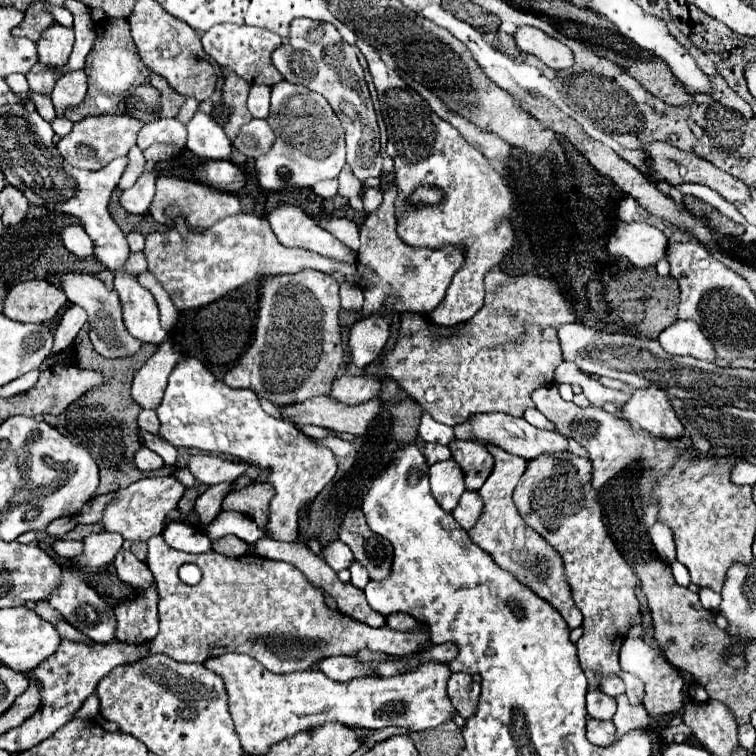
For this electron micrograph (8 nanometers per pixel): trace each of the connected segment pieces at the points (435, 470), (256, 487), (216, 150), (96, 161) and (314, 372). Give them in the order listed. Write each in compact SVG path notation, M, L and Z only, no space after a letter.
M449 458L429 466L429 484L431 494L439 502L439 506L445 512L453 512L459 504L461 494L465 492L463 470L459 468L459 464L453 458Z
M257 482L237 492L229 492L223 500L223 510L247 514L257 522L259 528L265 528L265 520L269 518L269 500L273 500L273 488L269 488L269 484Z
M197 110L187 122L187 148L211 160L227 160L231 156L231 142L225 136L221 124L217 124L209 114Z
M103 114L103 116L87 116L73 124L73 130L57 142L57 150L61 156L75 168L85 170L101 170L113 158L125 156L129 148L135 144L143 122L131 114Z
M301 270L261 280L253 342L237 366L225 374L225 384L233 388L251 388L277 408L329 394L345 356L339 308L339 284L329 274Z

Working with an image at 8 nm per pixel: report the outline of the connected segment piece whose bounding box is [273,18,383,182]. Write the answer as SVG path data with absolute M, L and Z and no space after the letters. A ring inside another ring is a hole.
M297 18L291 24L291 34L287 42L273 52L273 64L285 80L291 80L293 84L303 84L309 90L319 92L327 98L327 102L331 104L331 108L343 124L347 162L351 164L353 174L361 182L379 176L383 162L379 154L379 126L355 48L345 44L331 24L321 24L309 18Z

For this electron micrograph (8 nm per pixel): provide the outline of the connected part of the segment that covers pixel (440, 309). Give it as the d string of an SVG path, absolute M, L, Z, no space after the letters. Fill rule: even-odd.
M361 40L361 42L357 42L357 48L363 52L367 66L369 66L369 72L371 72L371 78L373 78L373 84L377 88L381 114L383 114L383 122L387 126L387 136L389 136L387 154L395 162L395 184L397 184L395 208L397 208L397 234L399 234L399 238L405 244L417 246L417 248L455 246L455 248L463 250L465 262L463 262L461 270L457 270L457 274L453 276L453 282L447 288L443 302L429 314L429 318L439 326L455 326L459 322L473 318L475 312L483 306L483 296L485 296L483 276L487 274L487 270L491 270L493 266L497 266L503 260L503 256L509 252L509 248L515 242L515 232L513 232L513 224L511 224L515 196L511 194L511 190L507 188L503 178L489 166L487 158L483 154L479 154L471 144L467 144L457 128L453 128L449 122L441 120L429 108L429 104L425 100L421 100L421 96L399 78L399 74L395 70L387 68L369 44L365 44ZM419 186L439 188L443 192L441 202L435 206L421 204L421 202L411 204L409 200Z

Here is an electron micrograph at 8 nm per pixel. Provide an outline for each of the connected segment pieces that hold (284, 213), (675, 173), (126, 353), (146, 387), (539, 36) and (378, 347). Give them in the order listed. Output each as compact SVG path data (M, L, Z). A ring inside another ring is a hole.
M279 204L269 214L269 224L277 240L285 246L299 246L313 250L319 256L341 260L343 264L355 264L355 250L349 250L341 240L333 238L327 230L319 228L301 208L291 204Z
M667 142L647 144L645 150L647 150L647 158L651 160L651 166L649 166L651 172L653 172L657 178L667 180L667 182L673 184L673 186L679 186L679 184L683 184L683 182L697 182L697 184L705 184L705 186L717 190L717 192L719 192L723 198L727 198L729 202L747 202L747 200L751 200L751 190L749 190L749 186L745 186L741 180L737 180L737 178L733 178L731 174L727 174L727 172L715 168L711 162L707 162L707 160L695 156L695 154L683 152L683 150L671 146L671 144L667 144Z
M59 274L61 282L63 282L63 292L67 296L69 302L73 304L79 304L87 310L89 314L89 326L91 326L91 344L95 346L95 350L105 356L105 358L129 358L129 356L135 356L143 342L129 336L127 328L125 328L125 322L123 322L123 316L121 316L121 302L119 302L119 296L115 290L109 290L101 280L93 278L91 274Z
M163 342L157 352L145 362L145 366L137 372L131 396L143 410L157 410L157 404L161 404L159 400L167 388L167 378L179 356L181 354L175 352L175 346L171 342Z
M523 26L515 32L515 40L523 52L535 54L553 70L565 70L573 66L573 52L563 42L547 36L539 28Z
M371 314L363 320L357 320L351 328L349 336L349 348L351 348L351 362L357 368L367 368L371 362L375 362L391 334L391 326L387 324L387 318L379 314Z

